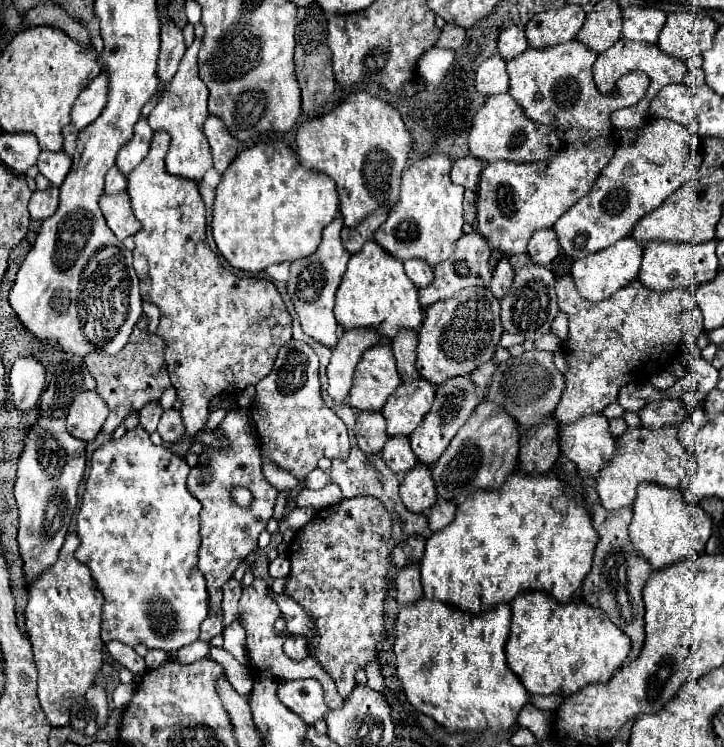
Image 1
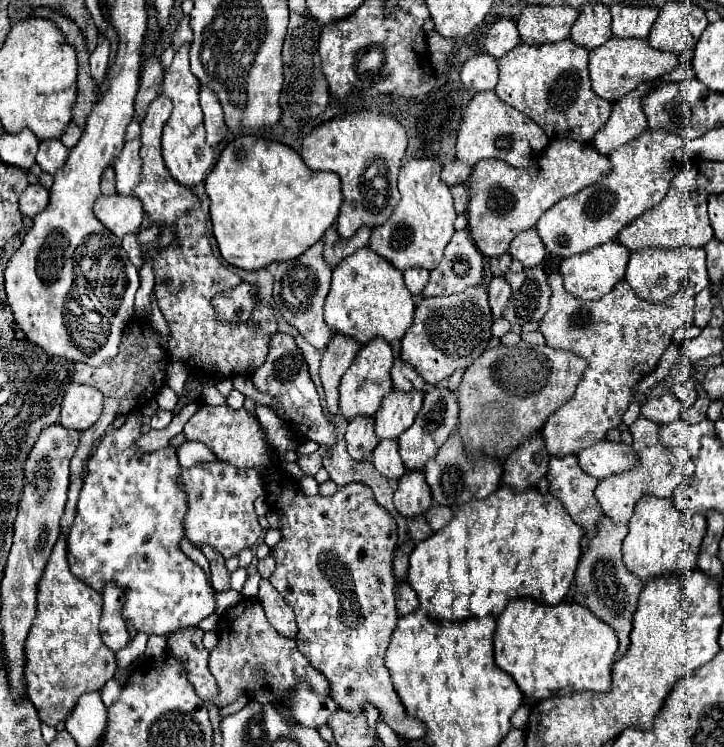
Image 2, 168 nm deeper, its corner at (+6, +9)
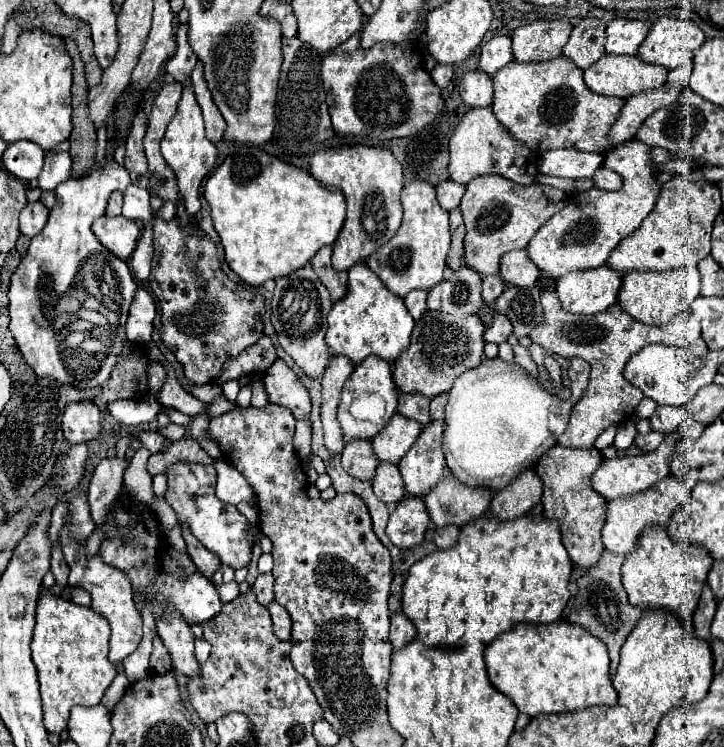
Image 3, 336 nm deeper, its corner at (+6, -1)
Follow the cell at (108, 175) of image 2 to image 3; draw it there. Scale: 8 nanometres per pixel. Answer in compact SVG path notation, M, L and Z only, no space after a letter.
M112 191L110 199L108 199L106 213L108 213L110 217L114 217L114 215L120 215L120 209L122 209L122 193L120 193L120 191Z

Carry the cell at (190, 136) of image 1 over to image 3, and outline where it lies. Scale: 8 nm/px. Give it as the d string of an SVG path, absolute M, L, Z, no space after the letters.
M190 77L184 83L182 99L178 103L178 111L172 117L172 121L170 121L168 129L166 129L166 135L162 139L162 157L166 159L168 167L176 175L176 185L178 185L178 195L180 195L178 217L180 217L180 223L186 225L200 209L200 185L202 185L204 177L208 177L214 171L216 157L218 157L216 147L204 135L202 111L200 111L200 105L196 103L196 99L194 99Z

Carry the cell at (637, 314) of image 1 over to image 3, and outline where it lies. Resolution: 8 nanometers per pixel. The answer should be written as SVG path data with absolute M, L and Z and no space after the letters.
M544 291L540 297L540 303L544 307L544 323L528 335L532 343L542 345L566 359L582 357L592 367L590 385L582 393L580 401L572 407L570 423L558 439L558 445L570 447L570 449L592 449L596 439L606 427L614 423L624 423L632 417L634 407L644 397L644 393L638 387L634 387L624 379L624 367L632 355L636 355L642 347L650 343L678 345L688 349L690 343L700 337L700 321L688 311L676 315L666 325L646 325L630 317L620 307L620 303L614 303L610 309L596 315L576 315L576 313L564 311L556 291Z

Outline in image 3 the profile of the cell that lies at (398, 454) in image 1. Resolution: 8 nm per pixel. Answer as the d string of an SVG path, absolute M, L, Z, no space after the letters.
M380 463L372 483L374 483L376 497L388 507L394 507L406 495L402 475L398 471L398 465L394 463Z

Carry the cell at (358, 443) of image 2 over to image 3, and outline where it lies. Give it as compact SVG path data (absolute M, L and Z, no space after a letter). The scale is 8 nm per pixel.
M352 439L342 451L342 467L356 479L372 479L378 463L368 439Z

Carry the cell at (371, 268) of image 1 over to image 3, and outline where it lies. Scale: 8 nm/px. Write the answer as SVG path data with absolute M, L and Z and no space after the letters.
M356 263L348 271L348 291L340 301L332 303L328 313L326 343L334 355L346 355L358 365L368 355L378 355L384 361L394 361L408 345L414 329L414 319L408 313L404 301L390 293L376 273L366 263Z

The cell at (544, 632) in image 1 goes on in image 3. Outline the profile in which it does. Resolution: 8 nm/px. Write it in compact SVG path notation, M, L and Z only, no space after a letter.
M570 621L554 623L518 623L512 629L498 635L484 651L486 669L492 685L504 695L512 697L518 711L534 717L538 713L566 713L574 709L586 709L592 705L616 705L616 689L610 679L610 657L604 641L592 635L588 629Z

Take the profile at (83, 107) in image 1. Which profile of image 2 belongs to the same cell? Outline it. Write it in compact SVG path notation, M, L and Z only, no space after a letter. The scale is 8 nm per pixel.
M98 31L98 47L90 55L92 77L98 81L98 85L104 81L104 73L106 73L106 67L108 67L108 57L110 57L110 41L104 37L104 33Z

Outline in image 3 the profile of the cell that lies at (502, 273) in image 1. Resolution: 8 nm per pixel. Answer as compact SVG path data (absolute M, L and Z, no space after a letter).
M494 313L494 319L490 321L484 339L488 343L502 343L508 339L508 335L512 333L512 325L508 323L508 319L502 313Z

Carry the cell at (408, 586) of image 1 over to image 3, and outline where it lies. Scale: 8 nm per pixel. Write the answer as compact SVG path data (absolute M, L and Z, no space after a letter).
M392 613L390 617L390 641L394 651L402 647L402 643L410 643L416 637L414 623L404 613Z

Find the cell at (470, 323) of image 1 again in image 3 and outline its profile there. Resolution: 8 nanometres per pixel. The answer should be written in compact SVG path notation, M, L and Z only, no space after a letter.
M426 311L412 331L412 343L394 361L394 381L404 393L422 393L428 399L452 389L458 375L484 361L484 323L478 315L454 317L440 311Z

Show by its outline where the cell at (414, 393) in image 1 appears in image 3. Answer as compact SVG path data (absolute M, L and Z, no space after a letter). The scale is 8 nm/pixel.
M400 413L392 415L392 421L372 439L374 453L380 461L398 463L402 455L414 445L414 441L420 435L422 425L416 423L416 419L408 419Z

